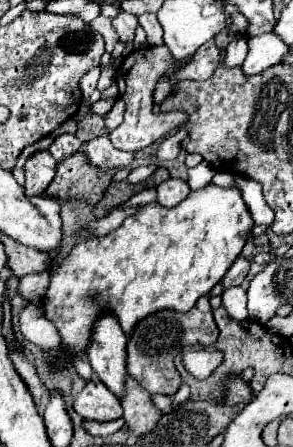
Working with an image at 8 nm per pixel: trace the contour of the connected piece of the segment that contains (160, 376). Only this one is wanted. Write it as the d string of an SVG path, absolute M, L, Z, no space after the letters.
M208 296L200 298L196 306L184 314L162 310L144 318L128 338L128 374L140 382L150 394L174 396L180 388L180 374L174 368L174 356L190 346L212 346L218 338L218 326L212 318Z

